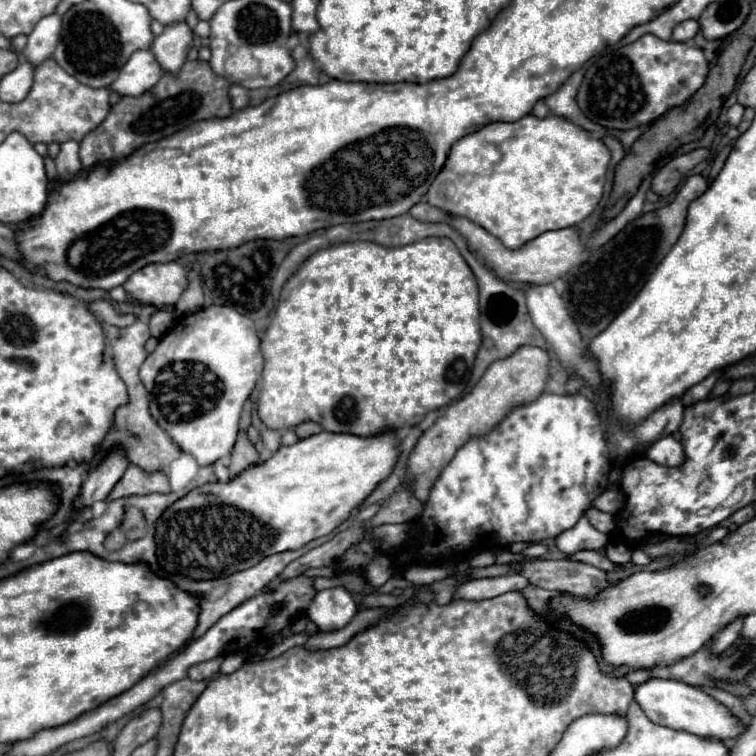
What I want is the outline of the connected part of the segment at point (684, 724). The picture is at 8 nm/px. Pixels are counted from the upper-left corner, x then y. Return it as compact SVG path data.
M647 679L635 689L635 701L641 705L641 709L653 723L687 731L697 737L711 737L719 741L737 739L745 733L745 727L749 727L741 721L741 717L737 717L731 709L727 709L703 689L675 679Z

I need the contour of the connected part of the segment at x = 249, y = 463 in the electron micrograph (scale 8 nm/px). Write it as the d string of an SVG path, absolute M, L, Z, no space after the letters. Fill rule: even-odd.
M247 401L243 417L241 417L241 431L239 431L239 439L233 447L231 459L229 459L229 471L231 471L231 479L235 479L241 471L263 463L263 459L259 457L255 445L247 439L247 427L251 425L251 401Z

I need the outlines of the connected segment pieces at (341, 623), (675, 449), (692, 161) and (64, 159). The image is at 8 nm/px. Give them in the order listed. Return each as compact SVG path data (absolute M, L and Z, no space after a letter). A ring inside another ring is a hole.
M343 587L319 591L307 609L307 617L325 633L345 627L355 613L357 603Z
M661 437L647 449L647 459L663 467L681 467L681 463L685 463L685 451L677 439Z
M695 149L691 153L673 157L665 167L661 167L653 177L653 191L657 195L671 195L677 185L687 177L687 173L709 157L709 149Z
M65 141L61 143L61 151L55 157L55 165L59 171L59 177L63 181L71 179L79 169L81 169L81 159L79 159L79 143L77 141Z

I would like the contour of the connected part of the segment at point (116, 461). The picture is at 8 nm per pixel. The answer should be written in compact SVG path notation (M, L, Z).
M115 451L111 455L107 455L99 467L95 467L87 481L83 483L77 499L73 501L73 509L79 511L83 507L91 507L95 501L103 501L113 487L117 485L117 481L123 477L125 469L127 469L127 459L121 451Z

